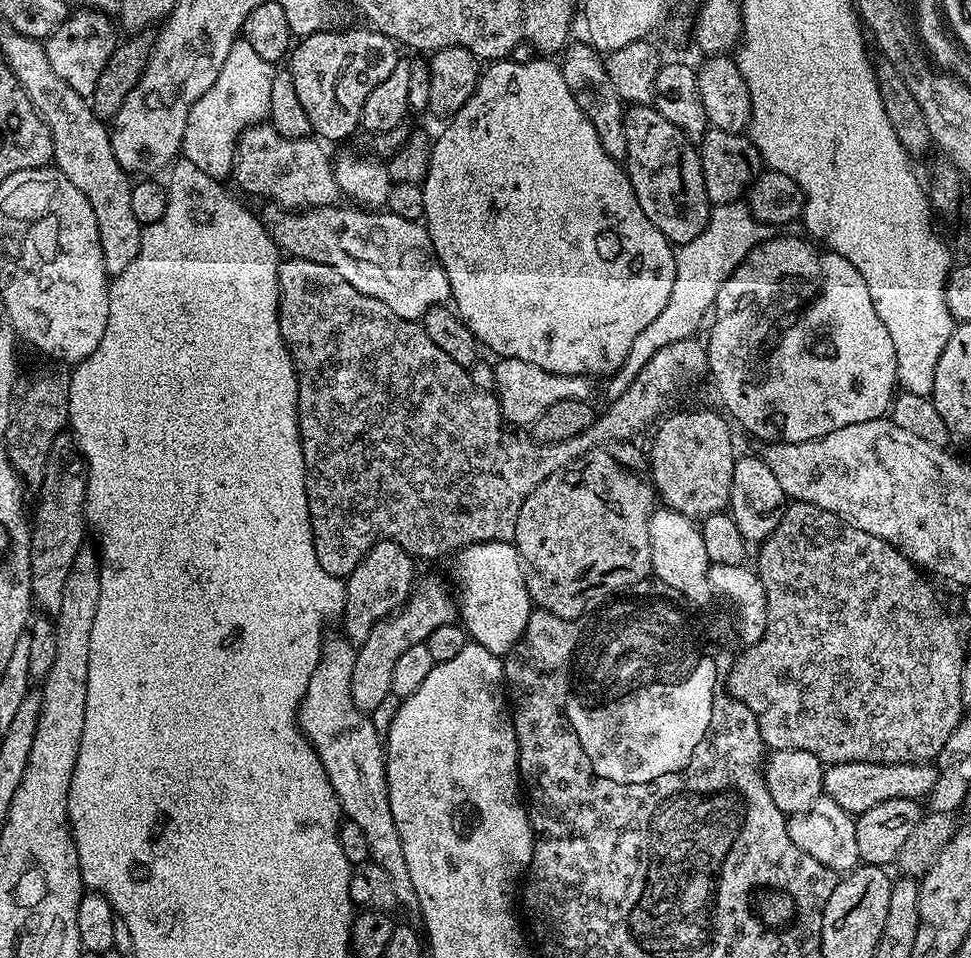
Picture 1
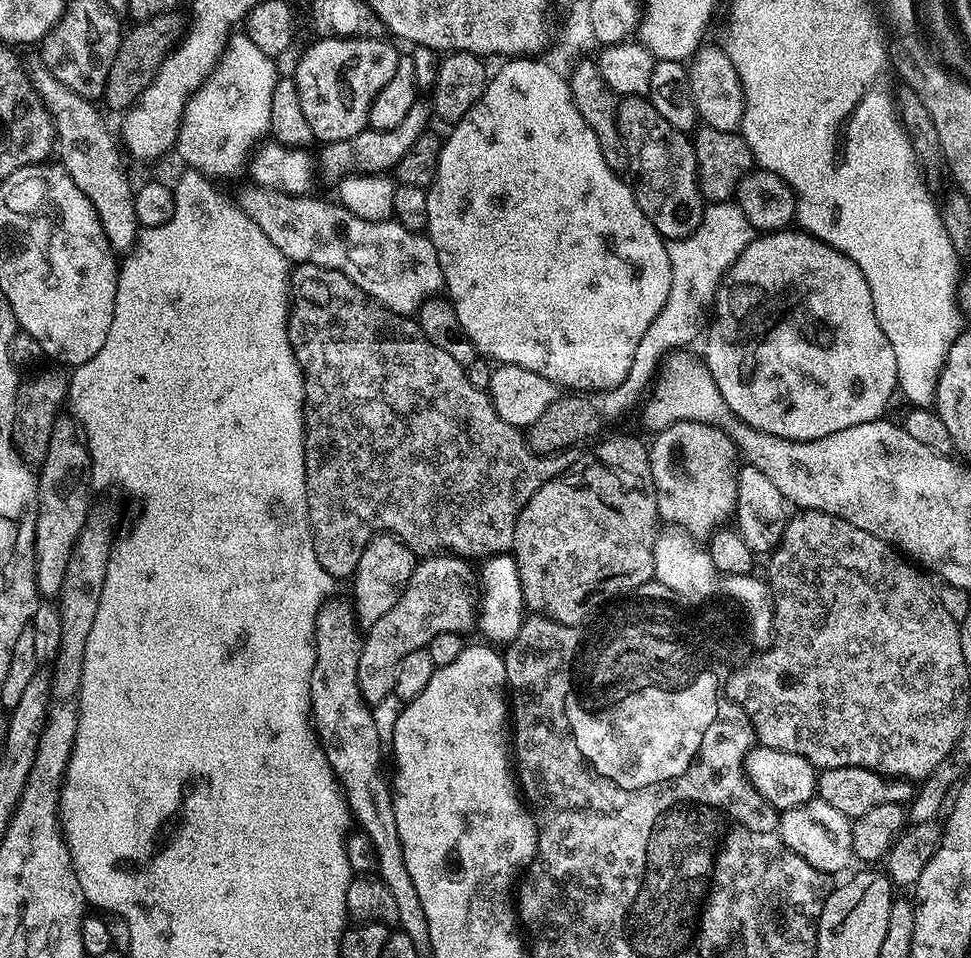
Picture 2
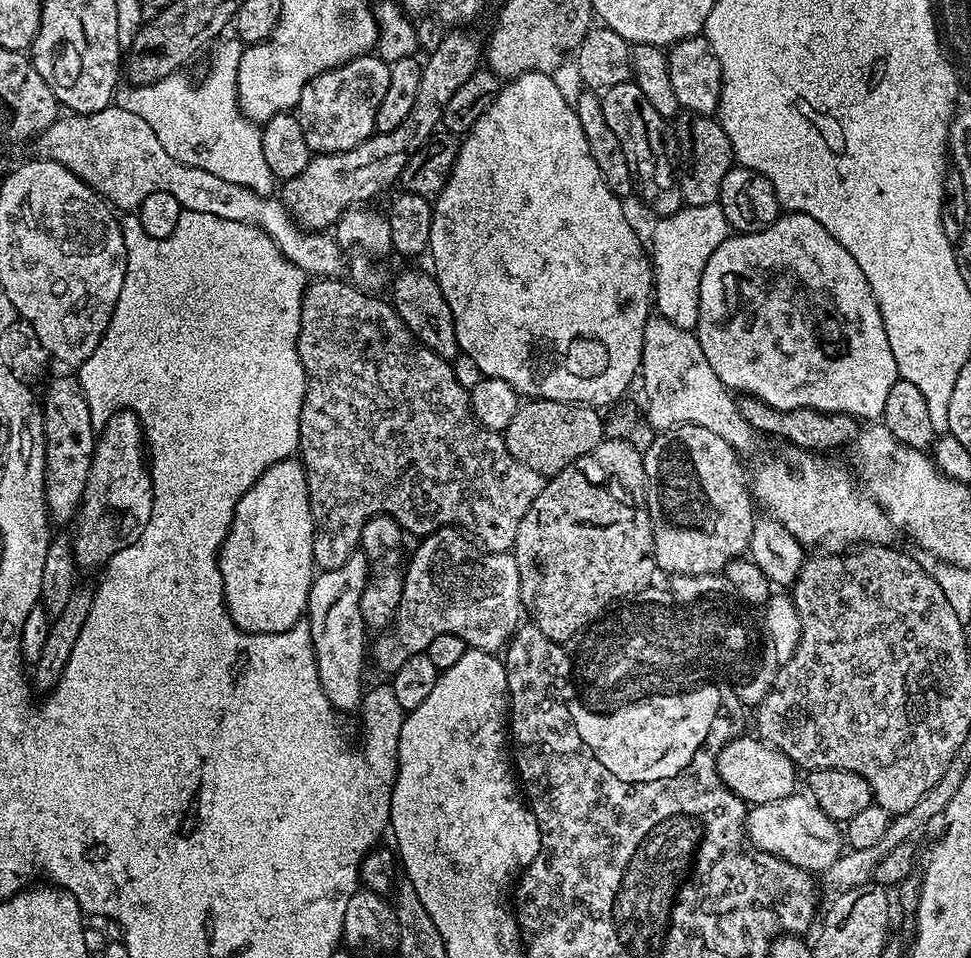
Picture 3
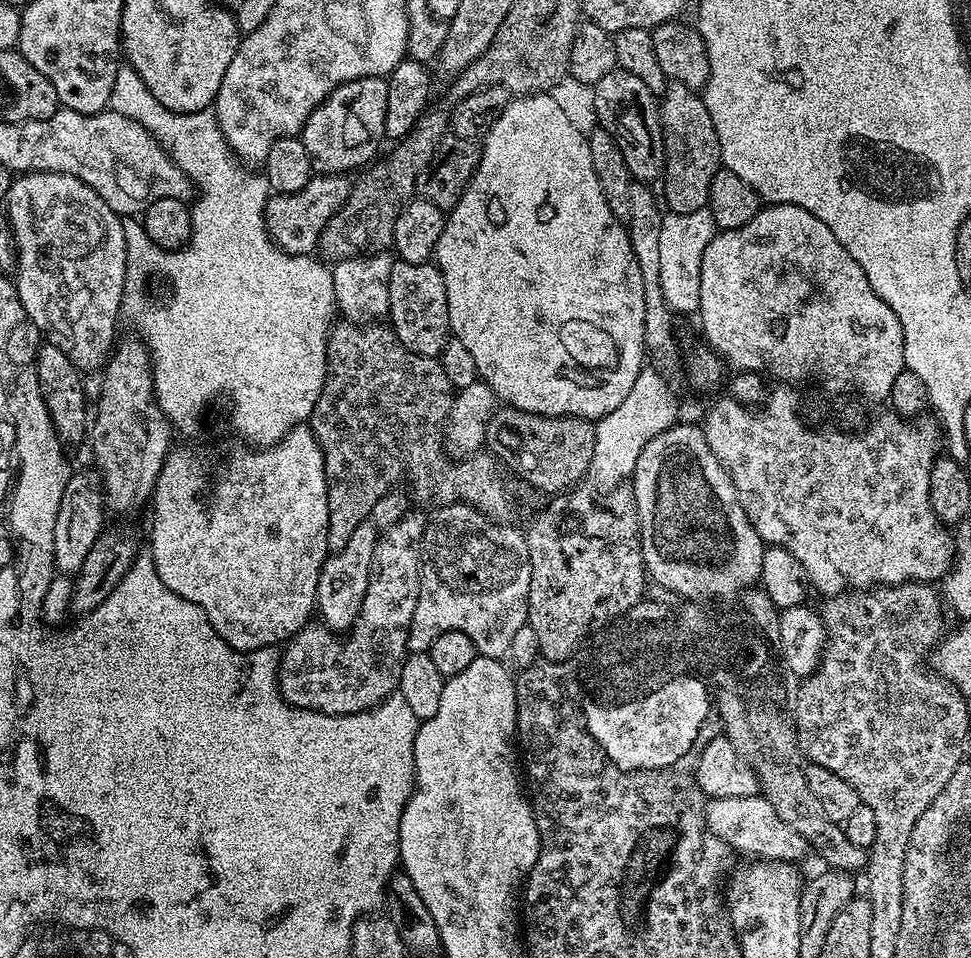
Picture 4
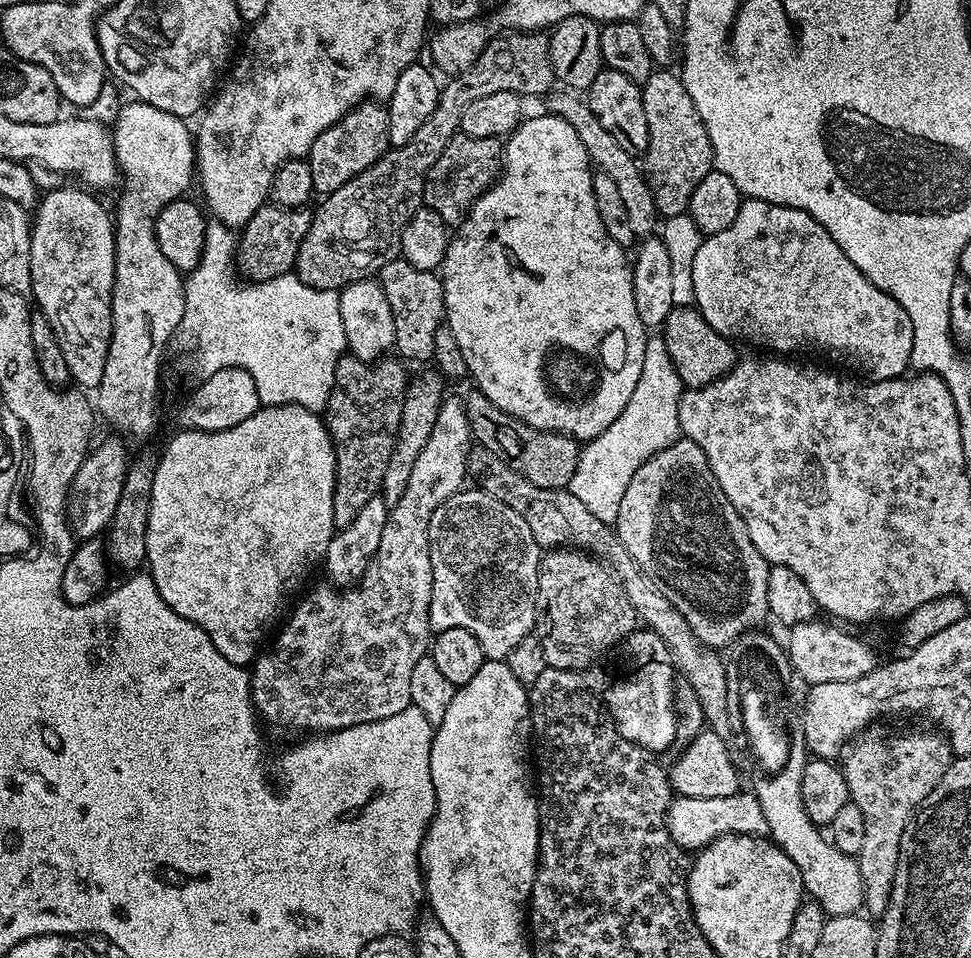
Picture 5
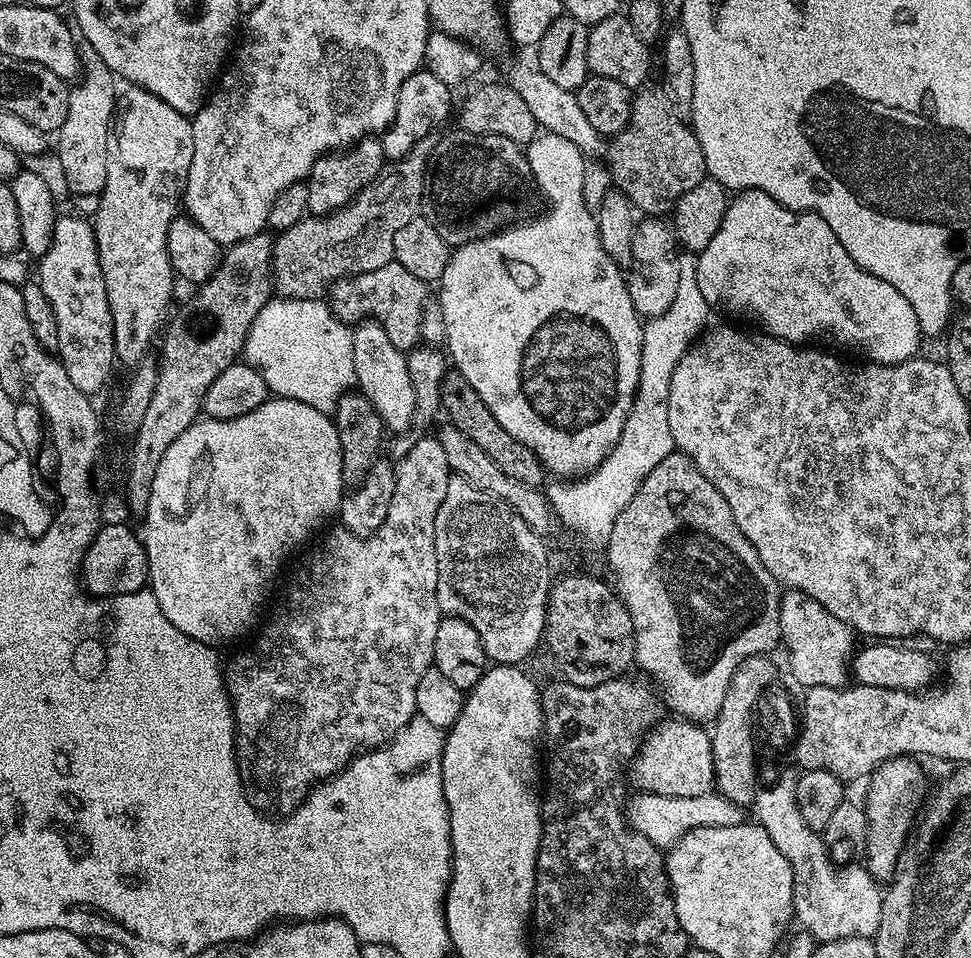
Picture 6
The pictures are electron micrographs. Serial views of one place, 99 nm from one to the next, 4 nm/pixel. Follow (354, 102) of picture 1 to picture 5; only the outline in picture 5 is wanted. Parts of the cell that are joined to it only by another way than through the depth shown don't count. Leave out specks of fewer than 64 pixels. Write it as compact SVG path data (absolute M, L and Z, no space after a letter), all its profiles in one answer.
M365 102L351 108L342 119L334 122L334 126L318 134L318 138L314 138L314 146L308 151L306 159L310 175L314 178L313 193L327 194L338 190L338 186L346 186L350 178L374 166L389 147L387 107L380 102Z

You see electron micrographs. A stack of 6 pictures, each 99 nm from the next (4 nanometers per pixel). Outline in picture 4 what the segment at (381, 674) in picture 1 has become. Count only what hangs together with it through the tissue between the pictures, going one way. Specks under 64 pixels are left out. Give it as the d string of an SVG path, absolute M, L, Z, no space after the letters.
M442 504L435 509L437 512L433 516L427 517L424 526L424 543L420 550L420 593L418 594L418 606L414 606L414 618L412 628L408 631L408 651L427 652L428 647L438 638L438 634L446 634L450 630L462 630L474 642L477 653L481 656L495 656L504 658L508 652L508 647L516 640L516 635L520 631L525 631L528 619L528 595L530 594L530 550L525 533L516 528L503 528L503 523L497 522L493 517L484 516L476 508L468 504Z

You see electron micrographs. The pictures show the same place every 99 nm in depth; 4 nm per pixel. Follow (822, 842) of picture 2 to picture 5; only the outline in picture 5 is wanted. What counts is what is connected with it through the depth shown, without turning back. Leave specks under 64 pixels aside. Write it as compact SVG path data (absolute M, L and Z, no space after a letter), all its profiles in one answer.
M741 790L726 798L676 796L668 807L666 819L669 834L685 850L705 848L720 836L764 836L768 831L766 817L752 790Z

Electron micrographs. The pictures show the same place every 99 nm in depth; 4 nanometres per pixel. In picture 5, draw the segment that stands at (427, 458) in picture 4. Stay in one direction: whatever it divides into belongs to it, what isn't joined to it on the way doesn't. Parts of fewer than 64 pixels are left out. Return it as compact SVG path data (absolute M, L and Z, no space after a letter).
M345 354L334 370L334 386L322 419L328 427L336 459L334 522L337 529L352 522L358 510L379 493L386 461L400 429L404 392L408 389L410 376L404 373L405 365L399 359L388 359L392 358L369 362Z

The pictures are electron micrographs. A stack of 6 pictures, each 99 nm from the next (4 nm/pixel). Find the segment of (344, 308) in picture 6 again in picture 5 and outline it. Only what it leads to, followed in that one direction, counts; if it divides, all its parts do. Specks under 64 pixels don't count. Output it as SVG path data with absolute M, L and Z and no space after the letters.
M397 258L380 268L378 283L386 294L386 302L390 302L390 314L394 314L395 351L401 352L399 355L405 361L431 361L435 331L445 323L443 279L436 272L418 270L410 262Z

